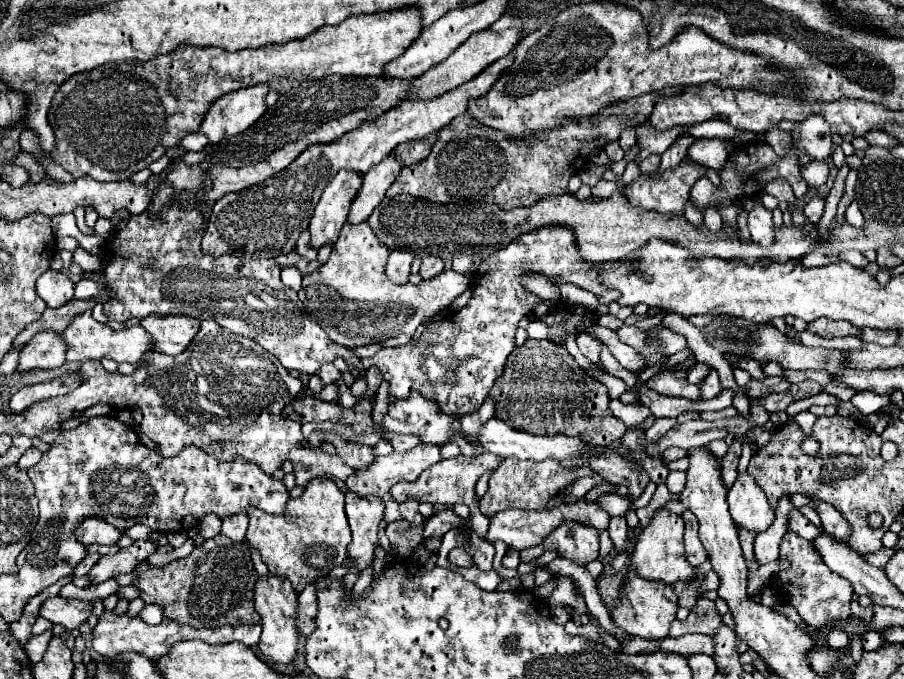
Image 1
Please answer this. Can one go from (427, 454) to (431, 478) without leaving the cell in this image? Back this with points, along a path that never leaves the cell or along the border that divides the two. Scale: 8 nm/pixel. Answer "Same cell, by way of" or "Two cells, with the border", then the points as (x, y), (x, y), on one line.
Two cells, with the border (400, 504), (394, 501), (391, 488), (400, 481), (415, 481), (426, 469), (441, 461), (441, 459)

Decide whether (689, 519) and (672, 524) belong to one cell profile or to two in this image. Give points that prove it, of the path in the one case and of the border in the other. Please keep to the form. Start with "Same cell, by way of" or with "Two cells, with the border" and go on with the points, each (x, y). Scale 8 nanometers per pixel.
Two cells, with the border (681, 515), (685, 523), (685, 533), (683, 536), (685, 558), (692, 567), (696, 568)

